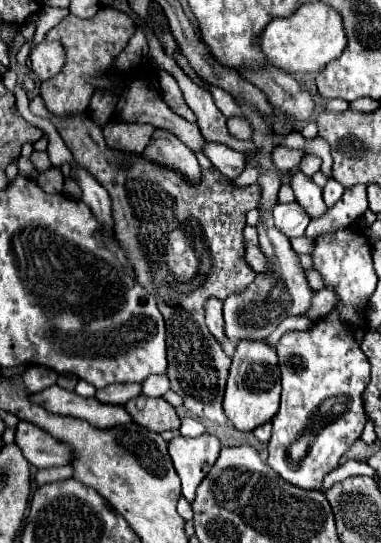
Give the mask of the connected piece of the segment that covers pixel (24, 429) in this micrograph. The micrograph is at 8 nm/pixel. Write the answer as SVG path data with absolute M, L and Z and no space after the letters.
M30 421L18 423L16 443L22 449L22 455L38 469L70 465L74 459L72 447L68 447L68 443L54 439L50 433L46 433Z

